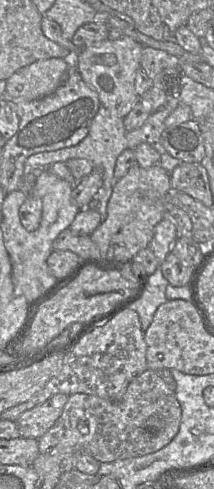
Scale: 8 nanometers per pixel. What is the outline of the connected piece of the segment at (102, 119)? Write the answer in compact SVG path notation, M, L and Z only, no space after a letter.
M168 97L167 103L159 110L151 112L146 122L132 131L127 131L123 125L123 119L112 114L107 108L100 105L100 108L94 117L87 136L77 145L62 148L55 151L39 152L27 158L25 166L27 172L40 172L56 162L66 162L71 159L86 159L92 163L95 168L102 170L102 186L98 189L95 197L99 204L97 211L101 215L101 222L107 217L107 205L113 193L115 182L114 169L117 157L126 149L135 149L141 143L147 143L155 148L160 155L167 153L161 143L161 134L166 129L166 118L180 104L178 97Z

